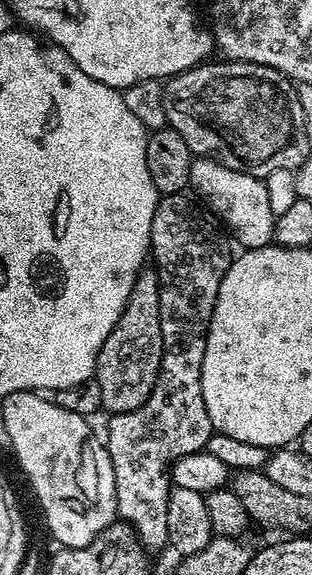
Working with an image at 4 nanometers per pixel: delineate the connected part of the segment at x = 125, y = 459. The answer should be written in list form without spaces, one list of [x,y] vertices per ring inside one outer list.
[[[185,193],[161,195],[157,200],[155,217],[151,221],[149,246],[151,263],[159,277],[159,321],[163,329],[161,372],[157,374],[155,385],[143,406],[125,415],[108,416],[107,446],[115,473],[117,519],[126,523],[136,533],[137,540],[149,553],[166,550],[169,547],[167,501],[171,490],[173,460],[178,459],[180,455],[190,455],[196,451],[205,450],[207,441],[215,433],[211,417],[207,417],[207,409],[203,405],[201,370],[205,338],[209,336],[213,306],[219,297],[219,285],[229,268],[231,254],[229,255],[229,247],[225,244],[226,232],[212,218],[204,219],[201,216],[202,208],[192,198],[189,200],[187,195]]]

